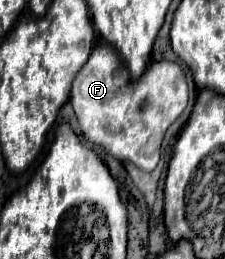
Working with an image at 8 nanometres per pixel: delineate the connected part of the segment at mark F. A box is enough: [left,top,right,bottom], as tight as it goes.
[71,44,187,172]

